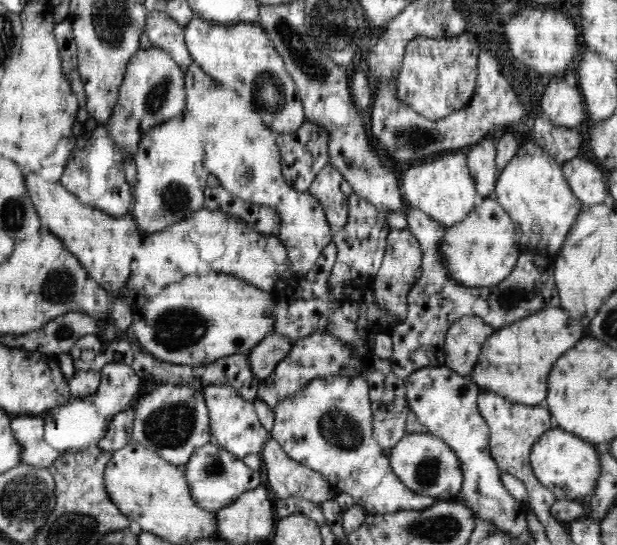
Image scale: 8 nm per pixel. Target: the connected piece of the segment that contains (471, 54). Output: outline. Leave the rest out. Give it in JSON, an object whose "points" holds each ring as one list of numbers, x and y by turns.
{"points":[[469,34,452,38,428,38,424,35,410,40,404,50,398,76,398,99,426,118,446,118,461,110,473,98,478,74,480,48]]}

